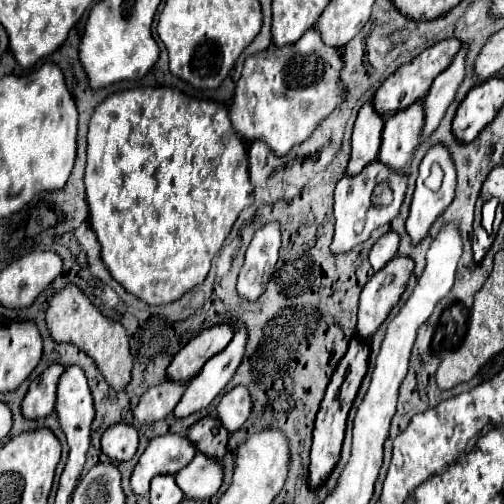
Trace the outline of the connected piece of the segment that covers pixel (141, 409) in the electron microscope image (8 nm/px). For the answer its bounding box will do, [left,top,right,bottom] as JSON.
[133,379,187,425]

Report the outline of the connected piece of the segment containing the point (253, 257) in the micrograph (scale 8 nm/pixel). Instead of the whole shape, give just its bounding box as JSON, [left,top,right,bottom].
[237,223,281,299]

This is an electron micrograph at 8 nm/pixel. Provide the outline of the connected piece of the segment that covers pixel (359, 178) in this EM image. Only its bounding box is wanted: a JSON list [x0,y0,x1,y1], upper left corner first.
[331,161,407,253]

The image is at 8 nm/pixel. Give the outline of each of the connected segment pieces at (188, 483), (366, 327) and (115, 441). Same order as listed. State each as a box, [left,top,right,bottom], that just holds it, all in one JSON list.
[[177,453,223,499],[357,257,415,339],[101,423,139,461]]

